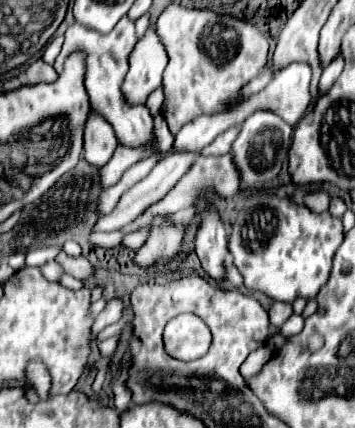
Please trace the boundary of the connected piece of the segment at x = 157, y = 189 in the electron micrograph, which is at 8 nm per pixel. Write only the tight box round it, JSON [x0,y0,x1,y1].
[95,153,197,231]

